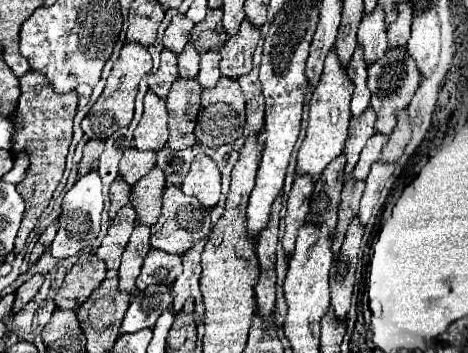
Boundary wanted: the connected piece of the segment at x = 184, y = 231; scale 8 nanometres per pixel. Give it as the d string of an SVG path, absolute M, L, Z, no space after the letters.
M168 185L164 195L162 195L162 213L158 223L154 225L152 237L150 237L150 245L154 249L166 251L166 253L176 253L176 255L184 255L192 245L196 245L200 239L206 239L210 233L210 215L208 209L204 209L200 205L200 201L196 201L194 197L186 195L180 187L176 185Z

